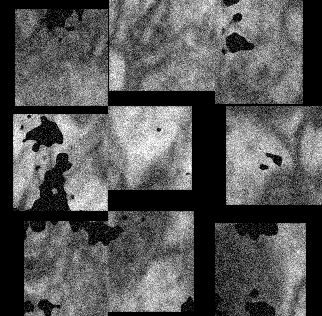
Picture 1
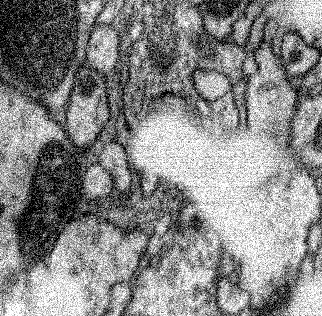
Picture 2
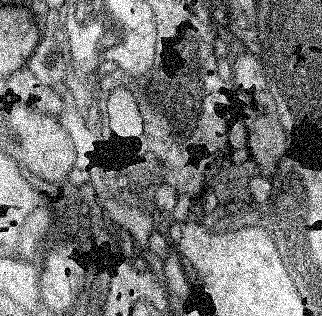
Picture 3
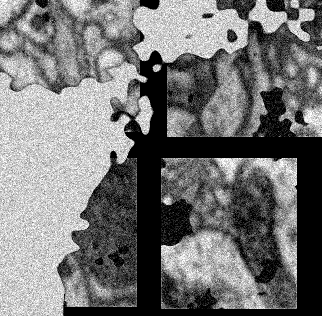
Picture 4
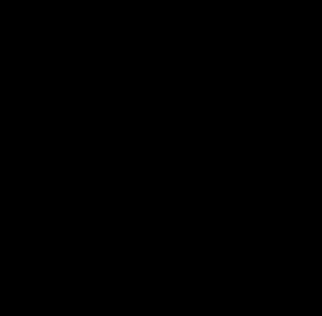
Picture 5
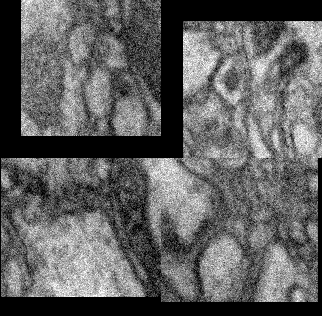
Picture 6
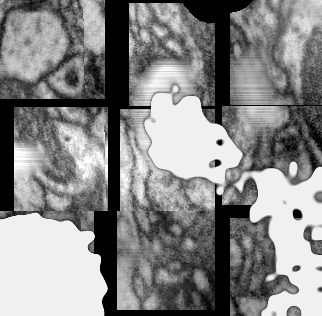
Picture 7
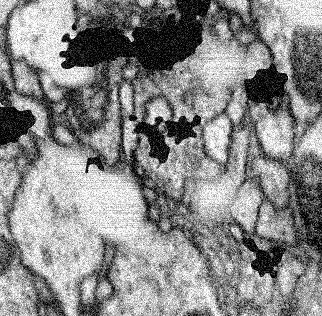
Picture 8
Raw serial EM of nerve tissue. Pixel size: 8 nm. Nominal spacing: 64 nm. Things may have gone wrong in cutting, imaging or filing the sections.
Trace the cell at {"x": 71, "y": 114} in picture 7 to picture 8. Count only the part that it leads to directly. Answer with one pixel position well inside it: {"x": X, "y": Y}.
{"x": 24, "y": 79}

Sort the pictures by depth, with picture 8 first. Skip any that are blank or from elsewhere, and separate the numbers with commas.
8, 1, 2, 7, 4, 3, 6

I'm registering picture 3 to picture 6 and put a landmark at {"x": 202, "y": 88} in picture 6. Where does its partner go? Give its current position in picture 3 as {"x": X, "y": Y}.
{"x": 20, "y": 68}

